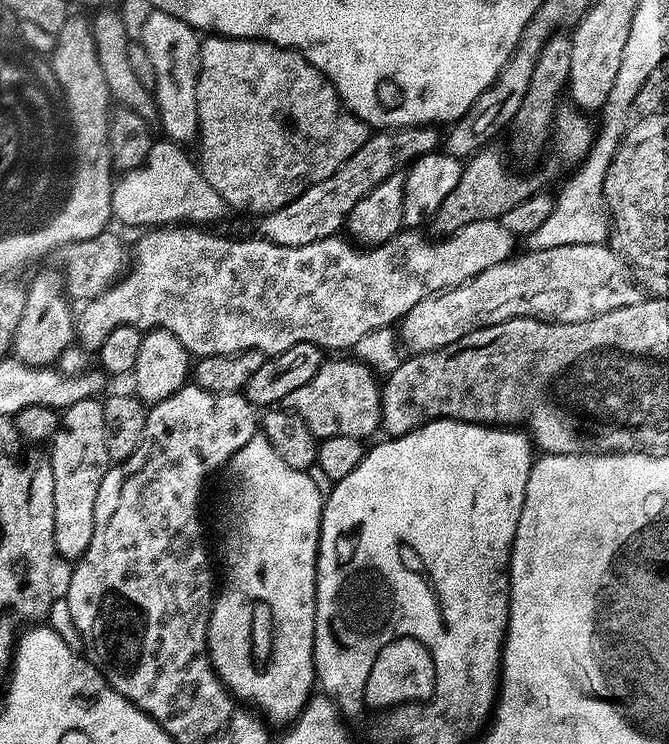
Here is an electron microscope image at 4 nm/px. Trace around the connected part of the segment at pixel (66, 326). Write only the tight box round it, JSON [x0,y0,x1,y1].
[11,272,77,368]

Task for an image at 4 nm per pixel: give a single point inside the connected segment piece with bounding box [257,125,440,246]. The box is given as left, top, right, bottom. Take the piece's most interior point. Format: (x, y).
(321, 211)

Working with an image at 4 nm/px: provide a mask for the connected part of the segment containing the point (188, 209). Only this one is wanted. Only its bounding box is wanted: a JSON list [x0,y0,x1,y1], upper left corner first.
[112,138,226,226]

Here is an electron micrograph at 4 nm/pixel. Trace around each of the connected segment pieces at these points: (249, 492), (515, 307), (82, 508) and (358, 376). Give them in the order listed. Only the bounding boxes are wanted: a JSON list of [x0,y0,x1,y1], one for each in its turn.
[[208,434,325,722],[398,243,646,354],[47,398,110,562],[282,358,381,440]]

